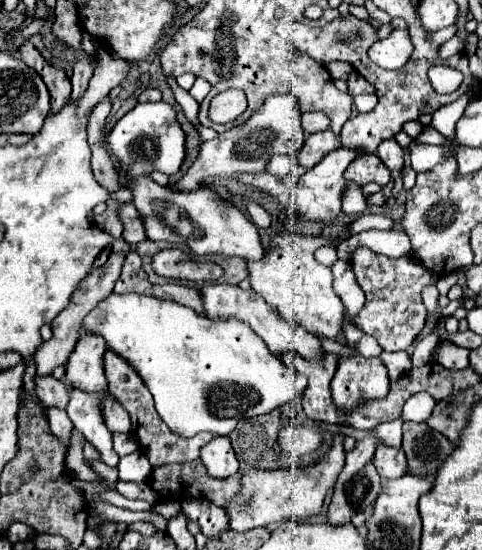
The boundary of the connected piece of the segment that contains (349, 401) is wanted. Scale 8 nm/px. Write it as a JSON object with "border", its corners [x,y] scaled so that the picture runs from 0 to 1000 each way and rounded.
{"border":[[[710,647],[689,691],[689,724],[701,745],[726,745],[747,727],[801,720],[805,702],[805,676],[788,651]]]}

